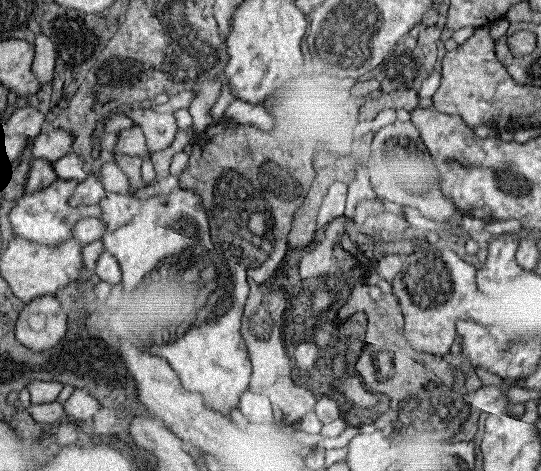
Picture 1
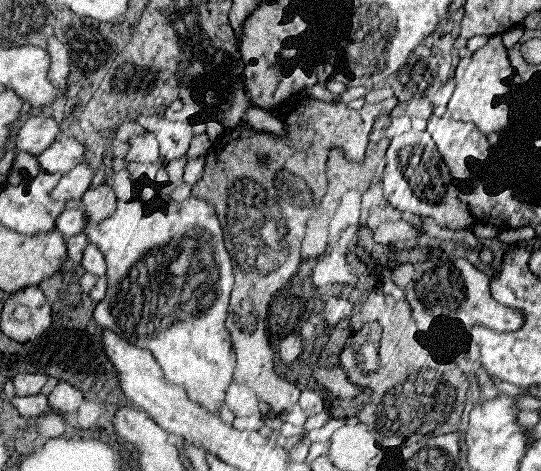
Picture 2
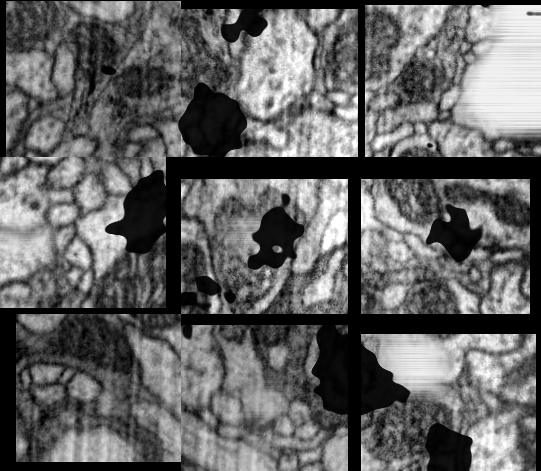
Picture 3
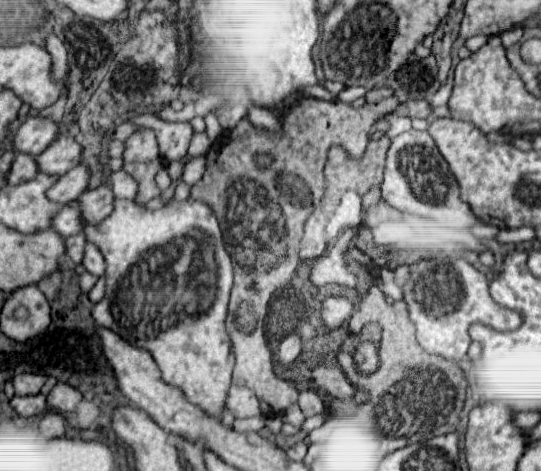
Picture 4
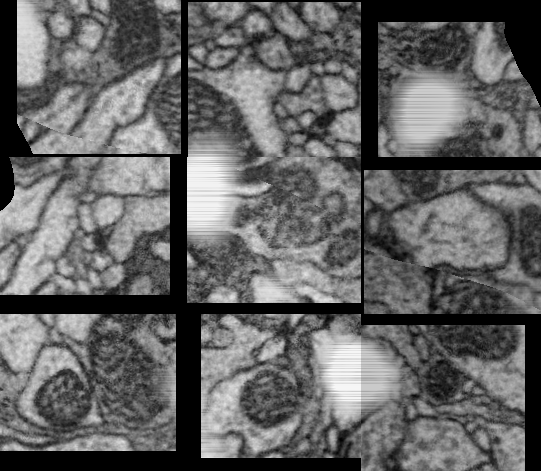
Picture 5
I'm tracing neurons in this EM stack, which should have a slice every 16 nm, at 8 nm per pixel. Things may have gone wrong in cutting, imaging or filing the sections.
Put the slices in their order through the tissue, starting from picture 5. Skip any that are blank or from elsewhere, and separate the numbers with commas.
5, 4, 2, 1, 3

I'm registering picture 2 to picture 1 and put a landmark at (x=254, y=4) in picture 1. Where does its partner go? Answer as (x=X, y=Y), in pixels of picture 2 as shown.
(x=269, y=12)

